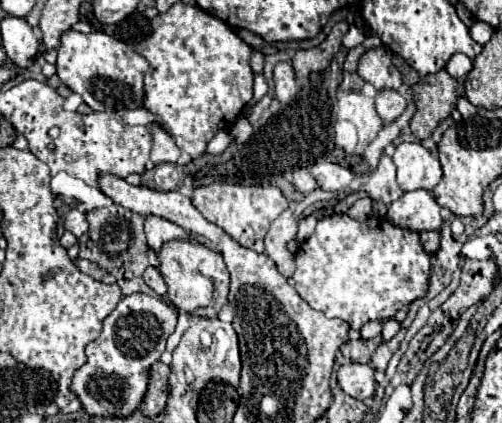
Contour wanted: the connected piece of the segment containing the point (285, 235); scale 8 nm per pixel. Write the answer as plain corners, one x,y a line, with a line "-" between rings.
291,209
283,211
273,221
267,235
265,235
265,255
269,255
277,263
277,269
285,277
291,277
295,271
293,255
285,247
287,241
291,241
295,235
297,235
297,217

